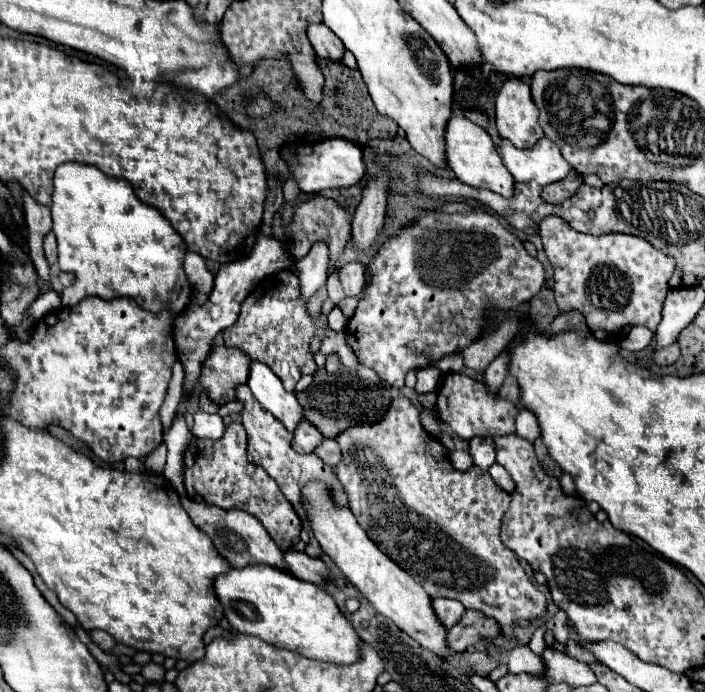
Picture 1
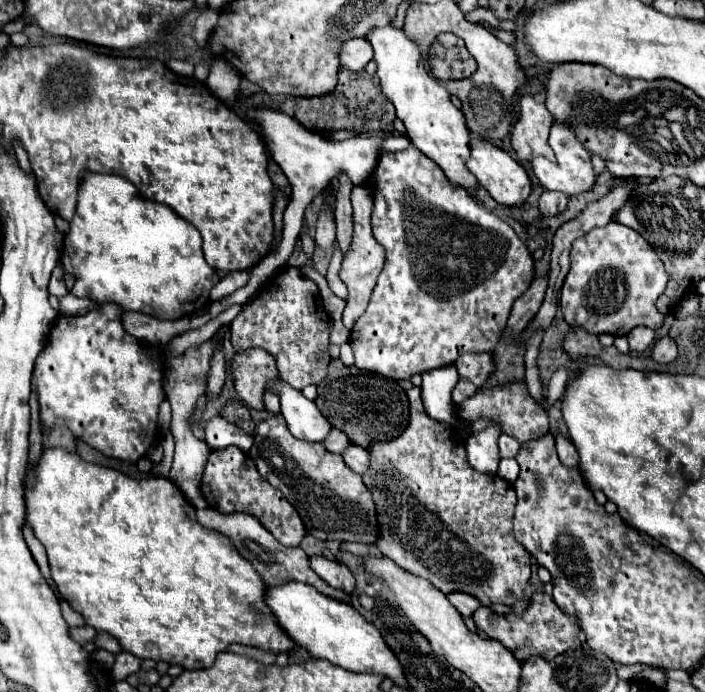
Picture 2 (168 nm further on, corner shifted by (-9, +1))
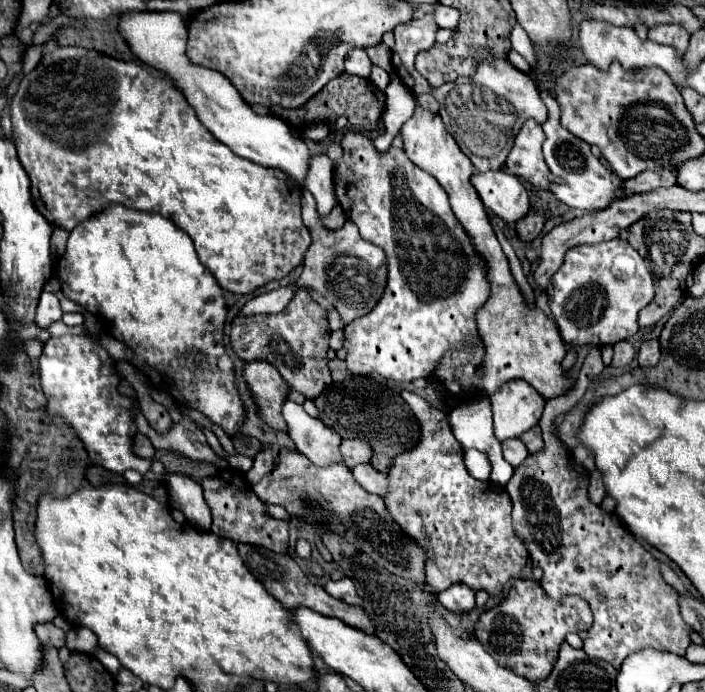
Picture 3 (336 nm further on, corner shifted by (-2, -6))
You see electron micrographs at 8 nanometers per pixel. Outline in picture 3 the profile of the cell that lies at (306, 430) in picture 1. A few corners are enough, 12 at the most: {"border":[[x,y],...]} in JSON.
{"border":[[359,438],[343,440],[345,466],[353,468],[371,458],[369,444]]}

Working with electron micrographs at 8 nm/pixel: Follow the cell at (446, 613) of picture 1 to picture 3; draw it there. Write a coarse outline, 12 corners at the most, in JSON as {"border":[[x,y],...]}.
{"border":[[455,584],[437,594],[445,610],[465,614],[475,608],[469,586]]}

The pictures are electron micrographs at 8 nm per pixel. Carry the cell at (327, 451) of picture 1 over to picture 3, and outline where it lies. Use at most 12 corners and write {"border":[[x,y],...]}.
{"border":[[371,464],[353,470],[359,482],[371,494],[385,494],[387,478]]}

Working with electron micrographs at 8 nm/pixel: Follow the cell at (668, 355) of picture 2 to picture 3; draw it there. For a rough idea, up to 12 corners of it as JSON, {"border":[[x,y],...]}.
{"border":[[647,340],[639,348],[641,366],[657,366],[661,358],[657,340]]}

